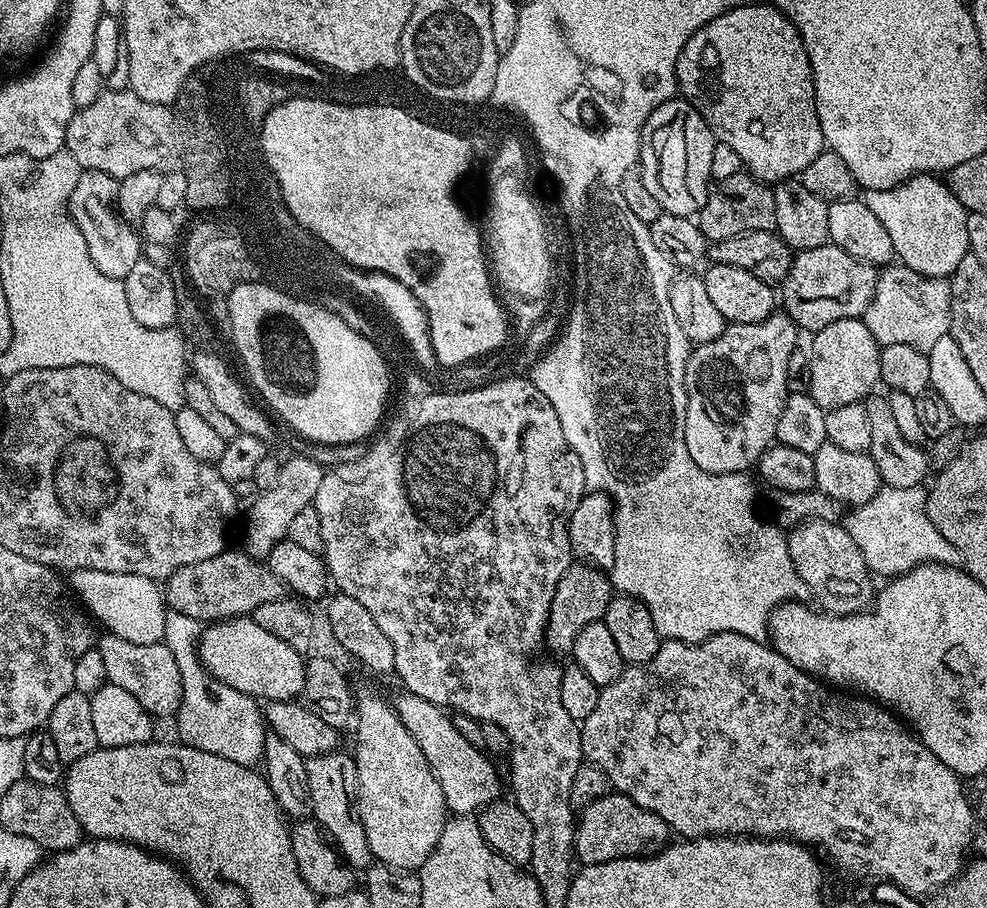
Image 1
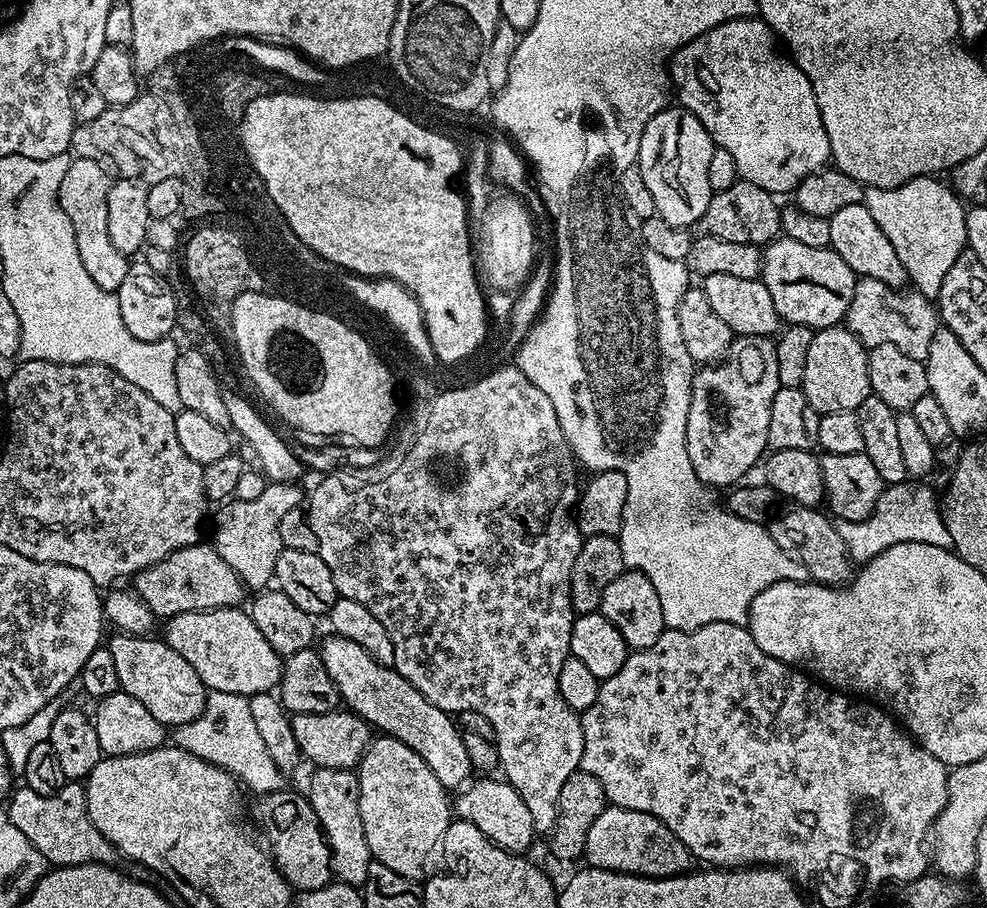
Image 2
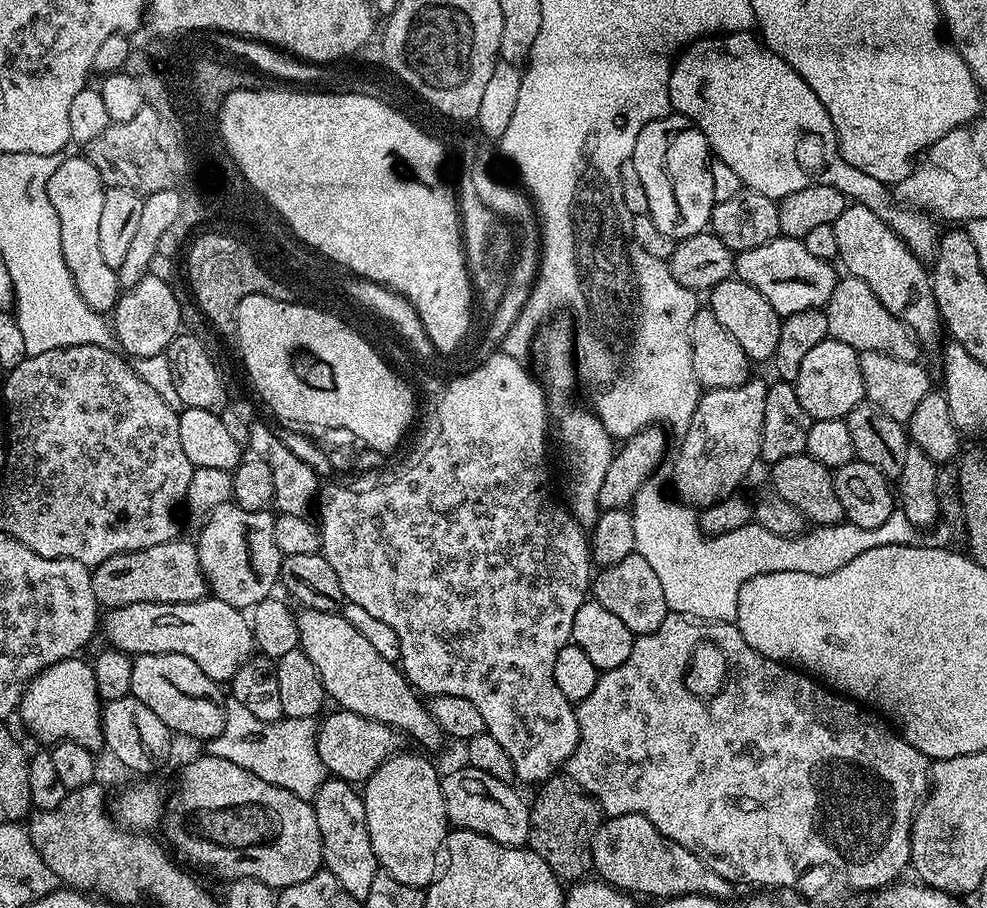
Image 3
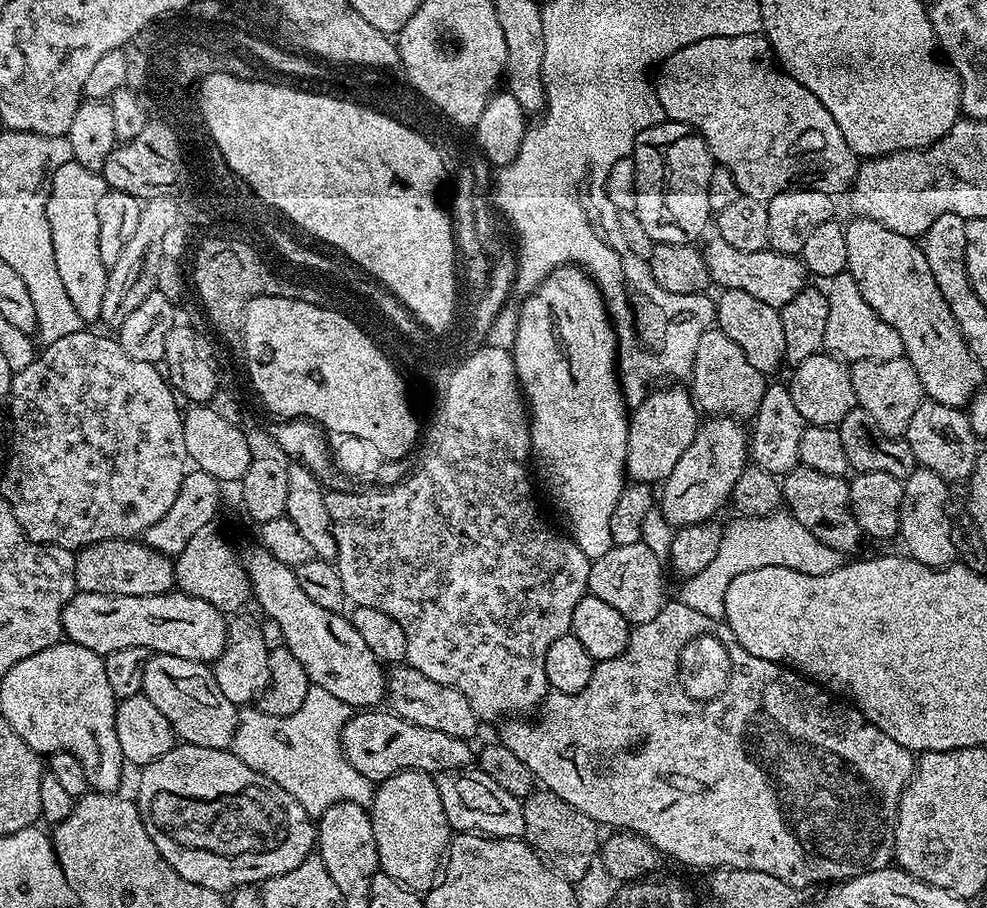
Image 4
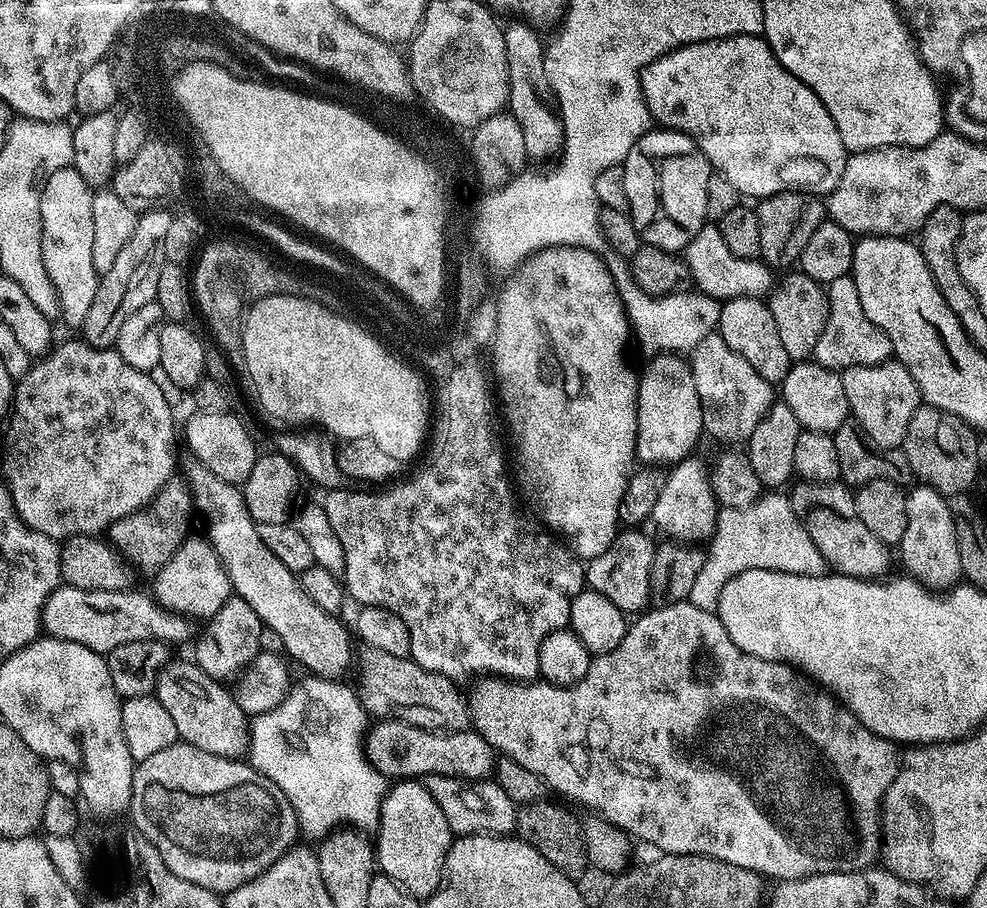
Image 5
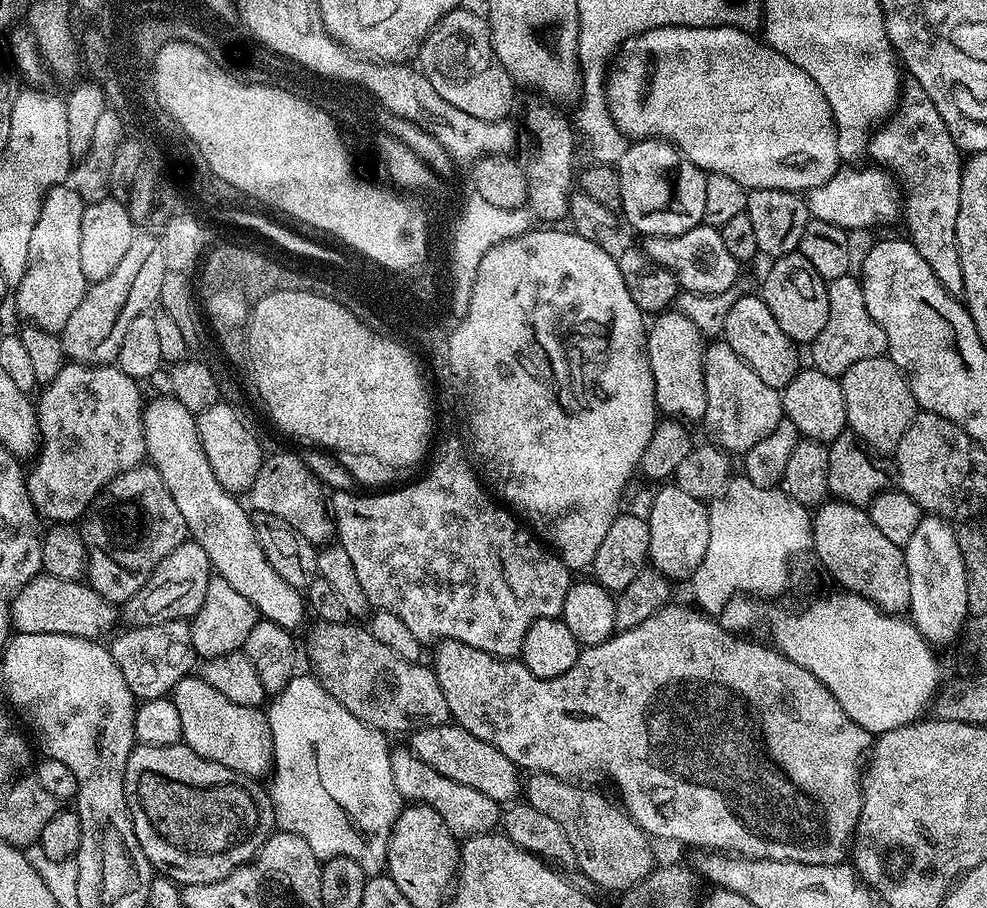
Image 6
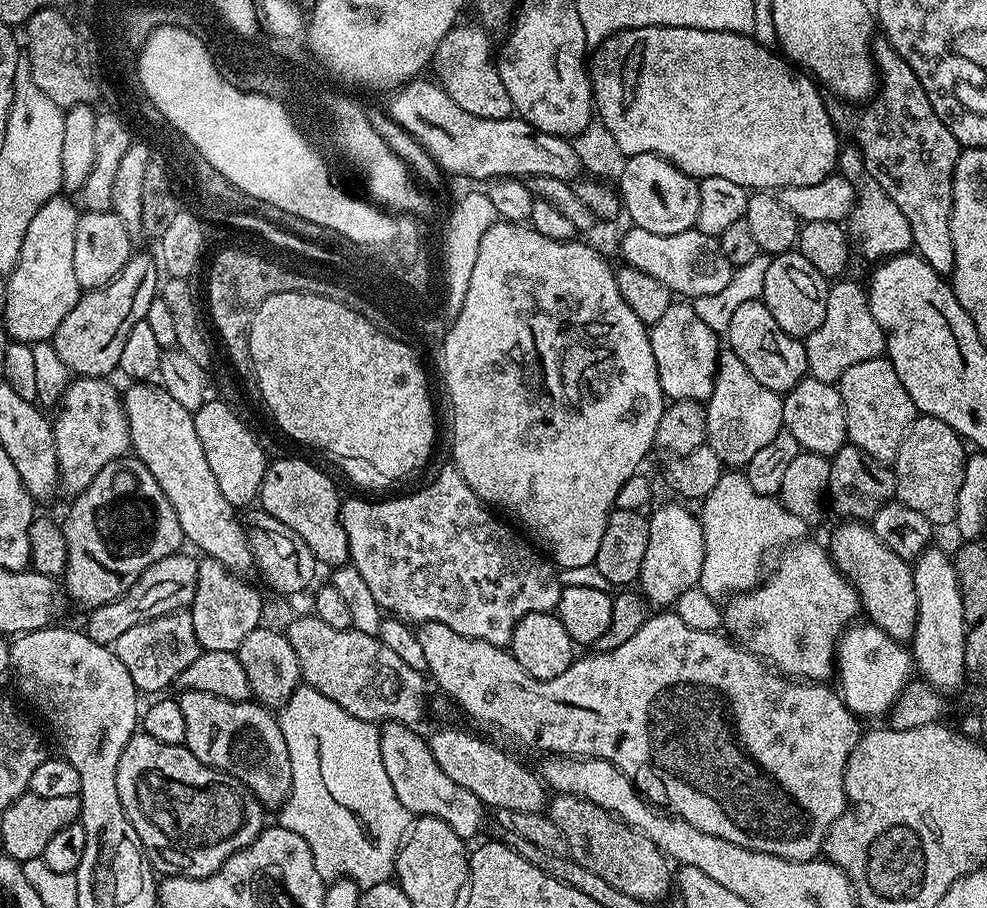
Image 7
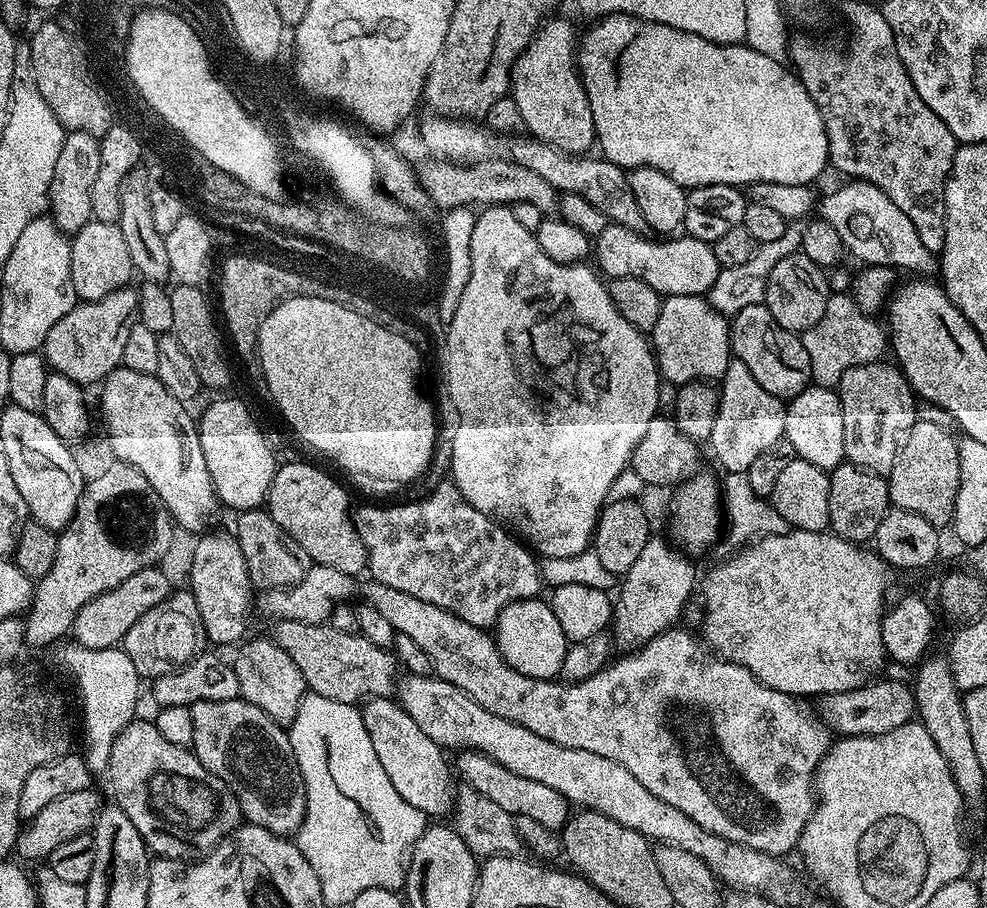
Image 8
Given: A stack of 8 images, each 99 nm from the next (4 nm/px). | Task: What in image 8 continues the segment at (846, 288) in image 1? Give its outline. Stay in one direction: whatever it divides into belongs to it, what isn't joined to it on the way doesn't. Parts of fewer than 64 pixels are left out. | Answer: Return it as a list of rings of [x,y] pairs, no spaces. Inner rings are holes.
[[[611,222],[594,237],[594,260],[595,256],[595,267],[605,277],[642,278],[646,286],[654,286],[654,290],[664,298],[704,296],[714,286],[721,269],[718,258],[714,258],[711,244],[704,240],[696,240],[687,234],[675,238],[653,238],[644,232],[635,232]]]

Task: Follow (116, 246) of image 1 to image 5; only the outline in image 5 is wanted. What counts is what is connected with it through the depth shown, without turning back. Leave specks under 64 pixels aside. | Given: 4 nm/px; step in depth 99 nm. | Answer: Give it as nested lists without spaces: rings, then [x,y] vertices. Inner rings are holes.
[[[74,167],[54,170],[44,183],[40,185],[40,213],[42,214],[42,266],[50,276],[50,282],[56,291],[56,302],[59,315],[76,330],[83,329],[84,319],[90,310],[90,302],[94,302],[94,294],[98,283],[98,273],[94,270],[94,206],[92,205],[93,189],[82,182],[81,175]]]

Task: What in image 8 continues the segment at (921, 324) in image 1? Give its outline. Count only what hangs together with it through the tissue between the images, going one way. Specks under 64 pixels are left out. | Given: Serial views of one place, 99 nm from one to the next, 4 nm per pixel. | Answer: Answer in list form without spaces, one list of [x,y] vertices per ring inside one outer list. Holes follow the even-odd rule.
[[[829,295],[826,314],[822,314],[822,318],[818,318],[818,322],[814,322],[814,326],[810,326],[802,334],[806,354],[810,354],[812,379],[819,387],[835,389],[846,370],[875,364],[883,357],[880,355],[884,348],[886,352],[886,332],[872,320],[875,319],[863,312],[851,295]]]

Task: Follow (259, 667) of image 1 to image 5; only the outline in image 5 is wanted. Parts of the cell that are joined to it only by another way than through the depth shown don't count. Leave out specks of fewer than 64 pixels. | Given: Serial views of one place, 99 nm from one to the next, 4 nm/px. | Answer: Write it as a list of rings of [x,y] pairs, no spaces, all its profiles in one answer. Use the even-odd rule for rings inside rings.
[[[61,586],[54,589],[44,603],[42,628],[51,639],[78,642],[95,652],[106,654],[114,650],[114,646],[122,646],[126,642],[142,642],[143,640],[163,640],[169,645],[180,644],[188,636],[189,621],[177,612],[167,612],[156,603],[151,595],[143,596],[140,592],[125,590],[123,592],[99,592],[98,590],[78,590]]]

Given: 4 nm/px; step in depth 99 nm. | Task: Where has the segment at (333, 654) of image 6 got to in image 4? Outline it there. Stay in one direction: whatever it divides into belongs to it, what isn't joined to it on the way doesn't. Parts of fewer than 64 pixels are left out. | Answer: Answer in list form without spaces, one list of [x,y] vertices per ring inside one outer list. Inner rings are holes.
[[[407,666],[393,667],[387,673],[386,704],[406,722],[430,726],[430,730],[442,730],[442,734],[450,734],[454,738],[471,741],[478,727],[474,710],[461,692],[442,682],[434,682],[434,678],[426,678],[426,674]]]

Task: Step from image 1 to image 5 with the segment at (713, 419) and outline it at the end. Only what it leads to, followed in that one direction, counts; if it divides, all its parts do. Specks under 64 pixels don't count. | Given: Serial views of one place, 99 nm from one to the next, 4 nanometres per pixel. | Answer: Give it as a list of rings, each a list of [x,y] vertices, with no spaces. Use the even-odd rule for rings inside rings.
[[[689,458],[671,465],[666,486],[654,502],[651,523],[656,523],[672,542],[683,542],[688,546],[695,545],[696,540],[711,541],[718,531],[718,505],[712,493],[712,482],[709,469],[697,458]]]

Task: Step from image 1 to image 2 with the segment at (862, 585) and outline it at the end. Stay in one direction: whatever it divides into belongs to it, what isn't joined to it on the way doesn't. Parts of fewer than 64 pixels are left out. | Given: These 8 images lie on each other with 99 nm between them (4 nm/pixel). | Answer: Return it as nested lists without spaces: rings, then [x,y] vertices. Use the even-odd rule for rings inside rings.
[[[792,506],[789,509],[789,512],[784,512],[781,516],[779,513],[767,525],[770,538],[774,538],[774,542],[778,542],[780,549],[790,558],[794,558],[794,562],[806,566],[809,577],[815,583],[833,586],[847,584],[854,575],[854,567],[852,568],[852,560],[848,557],[850,544],[846,536],[835,528],[837,525],[819,507]]]

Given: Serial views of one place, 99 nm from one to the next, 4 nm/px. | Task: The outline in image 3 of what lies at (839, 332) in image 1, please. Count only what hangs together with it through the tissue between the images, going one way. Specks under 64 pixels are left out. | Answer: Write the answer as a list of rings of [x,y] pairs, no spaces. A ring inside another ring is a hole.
[[[831,338],[818,342],[818,346],[812,347],[806,353],[806,358],[802,358],[802,366],[798,366],[798,374],[794,383],[798,402],[802,402],[802,410],[806,410],[806,414],[812,421],[822,418],[843,420],[865,399],[860,353],[854,350],[854,346],[846,346],[846,342],[838,342]]]

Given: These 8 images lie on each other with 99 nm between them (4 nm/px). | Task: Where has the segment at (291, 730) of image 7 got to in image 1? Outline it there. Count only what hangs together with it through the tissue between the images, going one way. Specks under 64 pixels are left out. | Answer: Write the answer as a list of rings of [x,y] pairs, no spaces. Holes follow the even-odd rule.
[[[168,612],[162,643],[168,647],[170,654],[174,654],[174,662],[178,662],[184,695],[180,710],[174,717],[176,732],[180,735],[177,736],[179,743],[230,758],[230,762],[238,762],[247,768],[259,765],[264,758],[266,735],[266,721],[261,705],[255,696],[242,694],[242,690],[234,690],[234,686],[226,686],[221,680],[209,676],[200,662],[198,651],[201,631],[201,621],[186,618],[186,614]]]

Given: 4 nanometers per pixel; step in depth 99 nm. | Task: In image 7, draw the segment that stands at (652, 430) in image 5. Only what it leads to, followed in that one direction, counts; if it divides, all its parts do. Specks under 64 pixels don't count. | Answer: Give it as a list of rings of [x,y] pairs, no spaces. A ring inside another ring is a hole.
[[[674,302],[662,318],[658,318],[656,324],[651,325],[650,335],[652,349],[654,350],[654,362],[658,366],[658,378],[669,401],[674,400],[699,400],[706,402],[712,393],[714,378],[716,377],[716,362],[720,359],[722,344],[718,341],[718,333],[710,330],[702,318],[698,318],[695,307],[688,302]]]

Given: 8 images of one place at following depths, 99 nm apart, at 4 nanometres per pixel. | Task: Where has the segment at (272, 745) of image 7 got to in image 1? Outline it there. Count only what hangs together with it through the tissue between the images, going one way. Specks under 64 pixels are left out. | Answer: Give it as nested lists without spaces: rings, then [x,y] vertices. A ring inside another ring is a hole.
[[[111,634],[101,635],[98,647],[102,654],[102,663],[106,666],[108,683],[122,686],[122,690],[134,694],[138,702],[153,718],[160,716],[175,717],[184,701],[182,694],[182,674],[178,674],[178,662],[174,662],[174,654],[162,642],[137,642],[118,638]]]

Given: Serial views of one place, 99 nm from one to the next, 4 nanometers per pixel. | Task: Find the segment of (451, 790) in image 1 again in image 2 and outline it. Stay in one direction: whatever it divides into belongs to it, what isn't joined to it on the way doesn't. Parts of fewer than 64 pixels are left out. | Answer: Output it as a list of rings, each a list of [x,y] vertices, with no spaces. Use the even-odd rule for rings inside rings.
[[[335,634],[329,637],[324,645],[319,645],[318,651],[326,672],[334,678],[334,686],[338,686],[341,701],[377,733],[392,736],[410,746],[410,750],[434,770],[434,778],[438,778],[446,790],[456,790],[469,783],[474,769],[457,721],[414,690],[414,686],[410,686],[395,668],[377,664],[362,646],[358,646],[358,642],[350,642]]]

